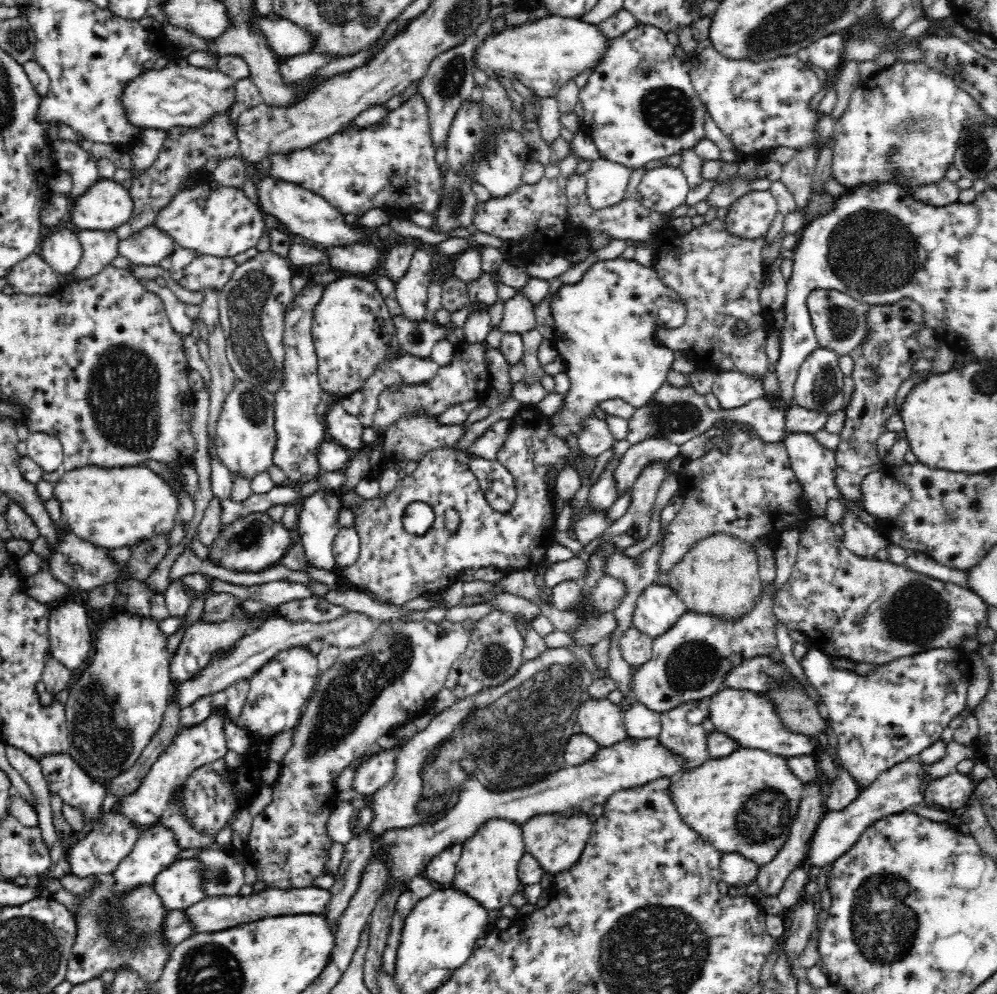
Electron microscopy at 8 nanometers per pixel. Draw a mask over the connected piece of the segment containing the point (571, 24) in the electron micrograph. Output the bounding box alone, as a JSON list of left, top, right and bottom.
[476,15,609,97]

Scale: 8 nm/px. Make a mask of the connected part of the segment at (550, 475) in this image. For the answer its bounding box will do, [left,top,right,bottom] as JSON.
[335,405,572,605]

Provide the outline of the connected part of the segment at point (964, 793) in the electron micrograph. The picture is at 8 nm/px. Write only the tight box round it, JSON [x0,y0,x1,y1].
[923,771,974,813]

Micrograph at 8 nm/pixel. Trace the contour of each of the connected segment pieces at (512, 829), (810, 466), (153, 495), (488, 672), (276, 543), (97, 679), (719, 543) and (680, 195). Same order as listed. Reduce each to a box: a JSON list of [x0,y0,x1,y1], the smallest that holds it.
[[449,819,526,913],[783,433,841,516],[54,466,178,547],[445,609,526,699],[209,509,294,572],[66,611,171,784],[668,534,765,623],[636,165,691,212]]

